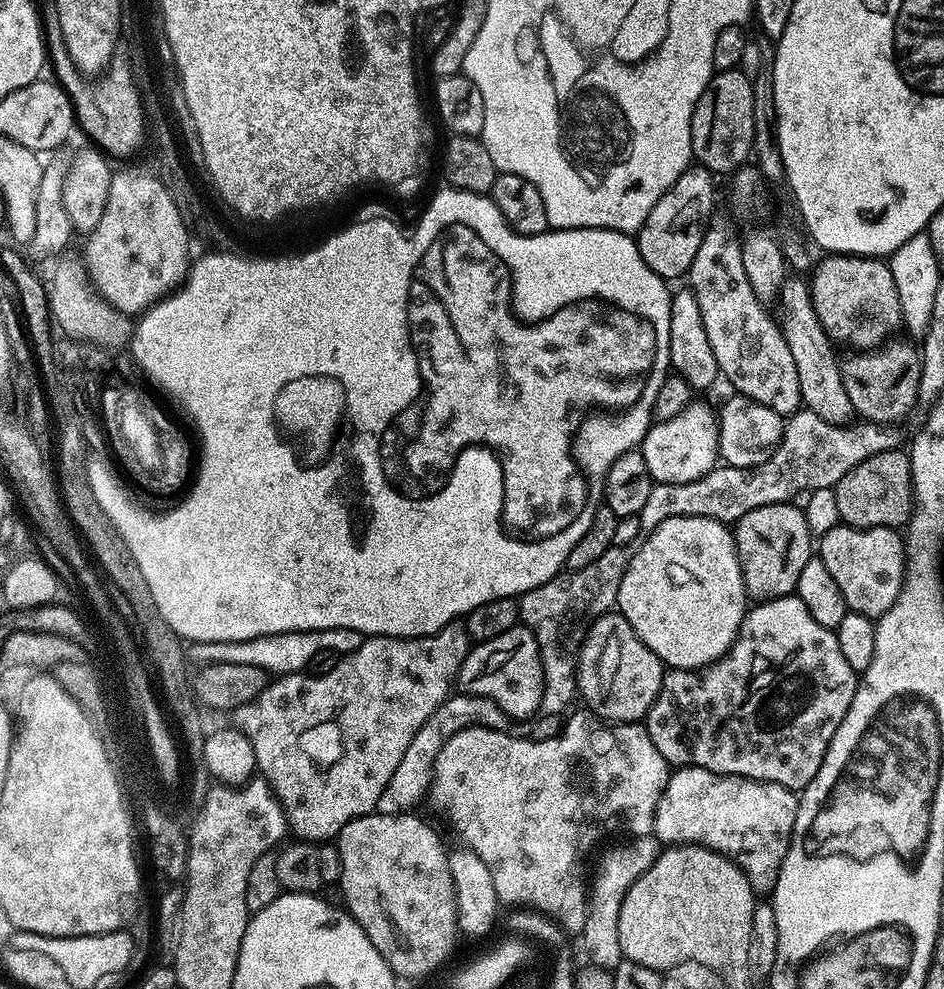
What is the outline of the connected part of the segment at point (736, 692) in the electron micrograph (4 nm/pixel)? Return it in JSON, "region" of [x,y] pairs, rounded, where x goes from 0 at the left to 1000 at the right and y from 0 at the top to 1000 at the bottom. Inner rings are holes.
{"region":[[[841,601],[829,603],[823,607],[810,607],[793,614],[788,621],[784,640],[780,643],[775,654],[757,671],[751,671],[743,679],[727,675],[713,675],[704,678],[697,706],[692,710],[691,717],[684,725],[684,735],[693,754],[697,754],[697,762],[701,762],[701,766],[706,766],[709,774],[747,777],[761,783],[789,785],[796,789],[816,791],[829,797],[851,799],[862,787],[862,783],[867,783],[867,775],[871,775],[871,766],[875,766],[879,746],[883,746],[883,738],[892,734],[892,726],[896,726],[896,718],[900,718],[900,710],[905,710],[908,691],[909,681],[892,662],[885,638],[875,633],[867,633],[858,617],[854,617],[854,613]]]}

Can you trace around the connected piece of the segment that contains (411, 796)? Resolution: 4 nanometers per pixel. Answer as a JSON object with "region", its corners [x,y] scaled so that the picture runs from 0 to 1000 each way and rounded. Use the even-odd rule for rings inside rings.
{"region":[[[479,702],[469,708],[456,722],[456,726],[439,742],[439,750],[430,754],[430,762],[426,762],[426,770],[422,770],[422,779],[417,779],[413,791],[409,791],[409,799],[405,799],[405,807],[400,807],[398,820],[414,825],[432,823],[450,804],[454,804],[458,796],[458,785],[462,782],[462,767],[468,762],[468,756],[481,742],[495,736],[521,736],[524,740],[536,740],[540,736],[540,725],[528,715],[517,704],[497,704],[495,702]]]}

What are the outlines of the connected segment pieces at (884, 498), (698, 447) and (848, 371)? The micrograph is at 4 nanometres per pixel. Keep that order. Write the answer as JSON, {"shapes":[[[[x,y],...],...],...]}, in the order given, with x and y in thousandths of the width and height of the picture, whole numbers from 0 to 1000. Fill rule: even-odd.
{"shapes":[[[[961,456],[926,459],[909,467],[909,471],[900,475],[900,479],[896,479],[886,488],[885,494],[888,520],[891,527],[901,534],[952,535],[966,525],[968,517],[966,466]]],[[[734,406],[709,425],[695,425],[682,441],[680,456],[684,463],[684,475],[689,475],[692,486],[697,489],[717,489],[718,487],[735,487],[735,483],[744,483],[761,469],[761,454],[763,451],[763,438],[761,436],[761,421],[746,408]]],[[[945,342],[934,346],[927,353],[907,354],[890,364],[892,388],[896,398],[899,399],[903,414],[918,428],[944,430],[952,428],[951,425],[956,424],[974,405],[977,360],[974,353],[971,351],[969,353],[964,348],[965,345],[958,344]]]]}

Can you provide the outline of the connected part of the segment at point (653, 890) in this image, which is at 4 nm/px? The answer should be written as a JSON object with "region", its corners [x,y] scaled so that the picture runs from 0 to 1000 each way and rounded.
{"region":[[[743,853],[708,855],[663,903],[658,914],[658,924],[655,926],[655,952],[659,957],[662,971],[671,971],[696,981],[708,981],[708,973],[703,971],[703,959],[706,952],[710,952],[712,932],[733,932],[733,922],[742,920],[748,922],[750,932],[754,932],[756,926],[761,926],[761,930],[782,930],[780,948],[788,948],[790,940],[794,940],[794,932],[799,932],[802,913],[802,903],[797,901],[791,884],[764,861],[758,861],[755,857],[745,857]]]}

